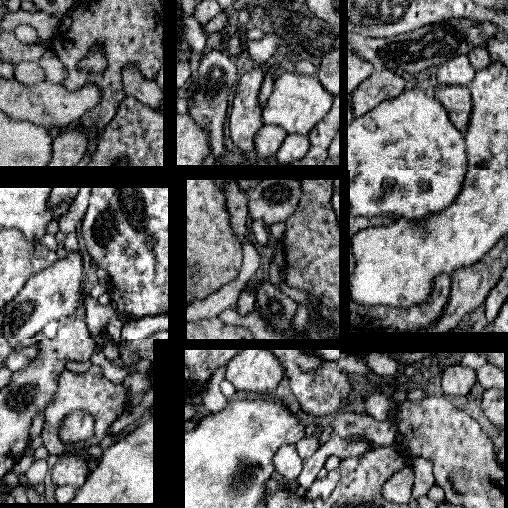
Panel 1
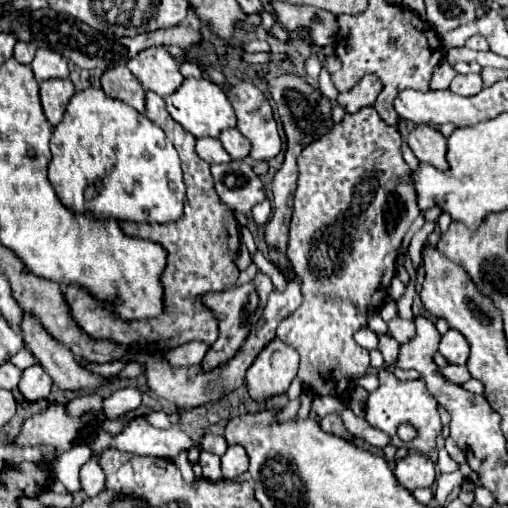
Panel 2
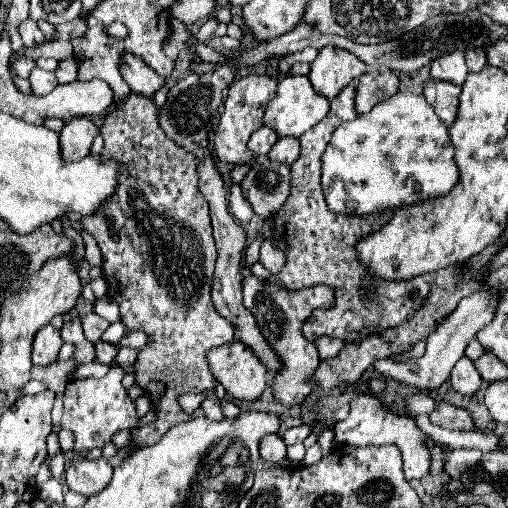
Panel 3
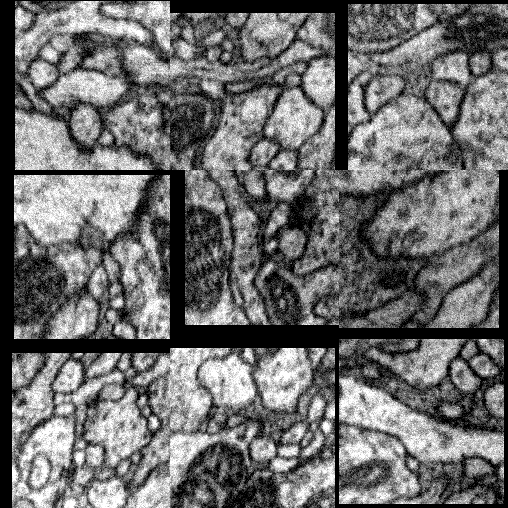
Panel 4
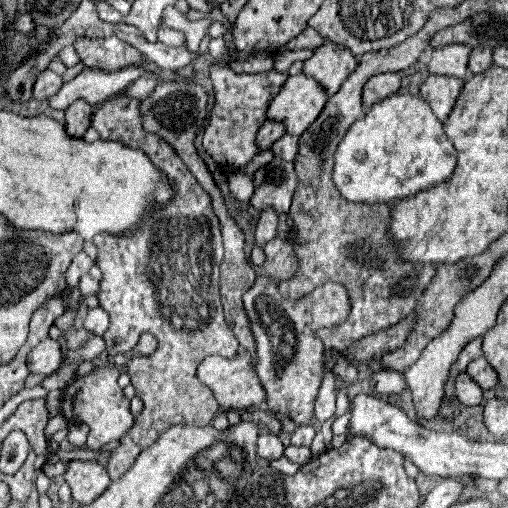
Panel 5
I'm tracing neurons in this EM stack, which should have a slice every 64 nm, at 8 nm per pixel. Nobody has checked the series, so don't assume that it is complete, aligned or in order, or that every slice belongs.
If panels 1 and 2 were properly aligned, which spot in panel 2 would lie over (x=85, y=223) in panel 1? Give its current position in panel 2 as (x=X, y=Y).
(x=414, y=202)

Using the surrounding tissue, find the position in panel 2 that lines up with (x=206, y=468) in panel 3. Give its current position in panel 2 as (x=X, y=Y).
(x=301, y=481)

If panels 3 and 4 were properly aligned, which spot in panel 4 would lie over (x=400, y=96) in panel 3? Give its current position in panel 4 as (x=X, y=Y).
(x=404, y=98)

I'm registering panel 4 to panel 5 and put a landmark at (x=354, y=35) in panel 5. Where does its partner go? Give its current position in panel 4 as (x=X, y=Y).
(x=355, y=37)

